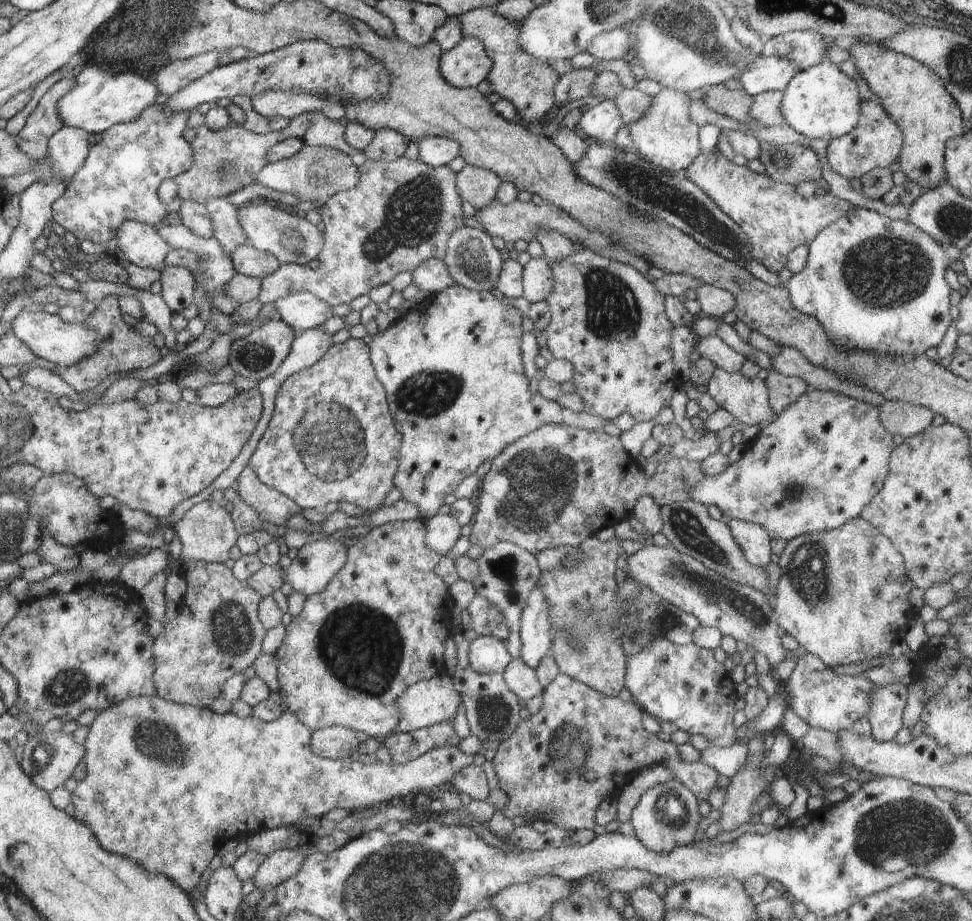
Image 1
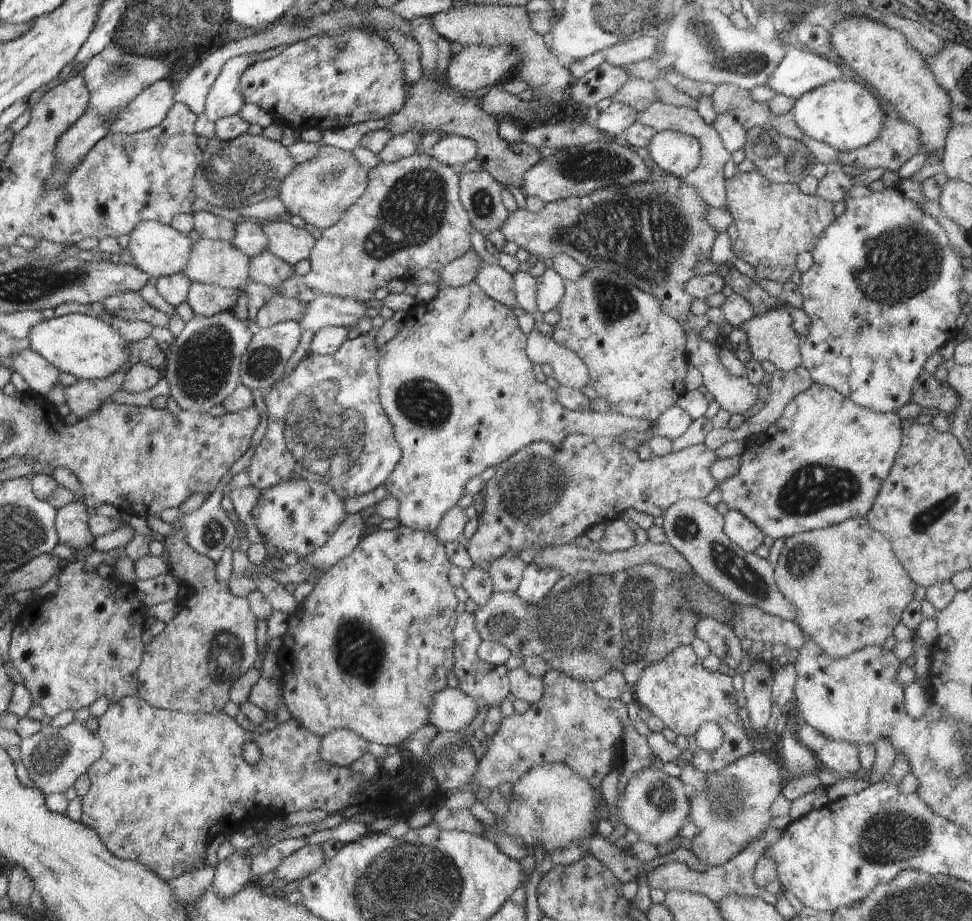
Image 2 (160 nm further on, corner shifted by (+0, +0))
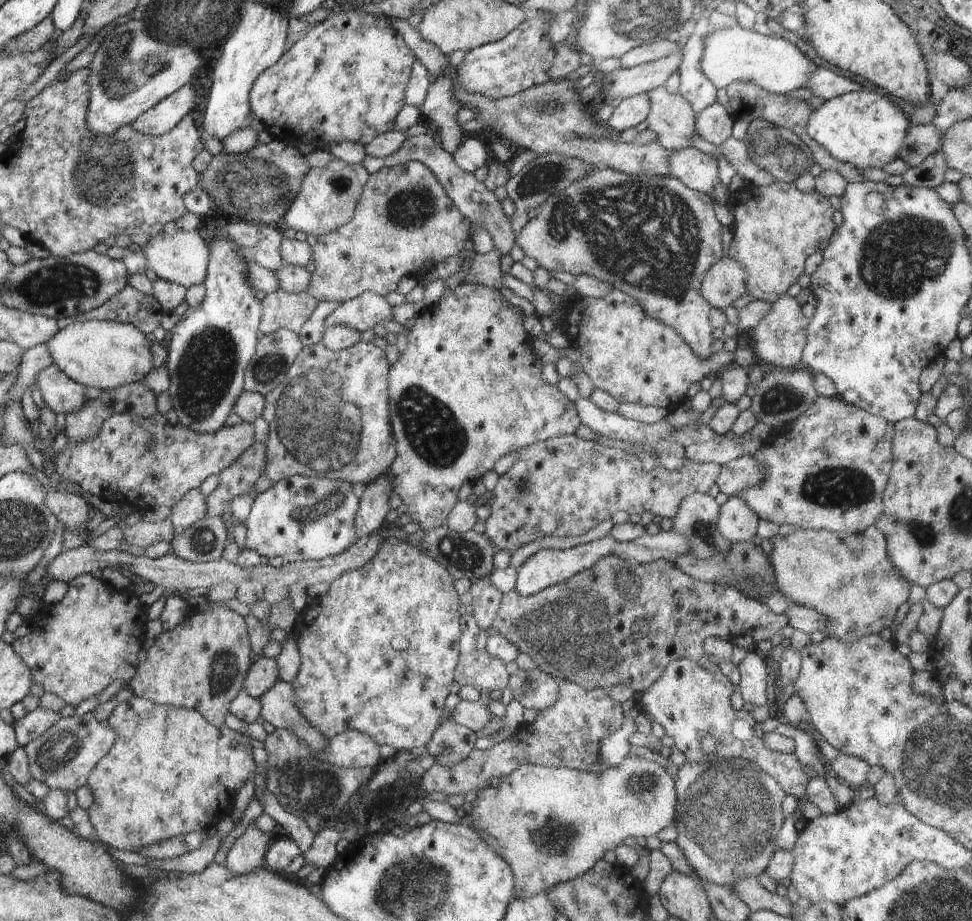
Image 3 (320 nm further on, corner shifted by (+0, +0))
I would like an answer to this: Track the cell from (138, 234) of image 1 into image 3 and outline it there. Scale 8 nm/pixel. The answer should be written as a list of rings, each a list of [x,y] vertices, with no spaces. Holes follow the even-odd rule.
[[[177,231],[173,236],[168,237],[163,236],[163,232],[158,233],[151,237],[151,241],[142,251],[146,256],[147,268],[153,270],[159,279],[176,283],[184,288],[204,284],[210,251],[198,231]]]

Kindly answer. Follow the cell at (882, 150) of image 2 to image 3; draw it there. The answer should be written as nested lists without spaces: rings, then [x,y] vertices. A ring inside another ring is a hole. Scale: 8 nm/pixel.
[[[934,124],[909,126],[904,146],[897,158],[907,162],[911,167],[922,164],[930,155],[943,148],[943,134]]]

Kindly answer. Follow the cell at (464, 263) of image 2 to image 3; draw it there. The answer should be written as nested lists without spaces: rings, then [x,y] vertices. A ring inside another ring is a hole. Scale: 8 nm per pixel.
[[[497,249],[482,254],[476,253],[470,266],[470,272],[465,275],[464,282],[484,285],[497,291],[505,286],[502,281],[501,252]]]

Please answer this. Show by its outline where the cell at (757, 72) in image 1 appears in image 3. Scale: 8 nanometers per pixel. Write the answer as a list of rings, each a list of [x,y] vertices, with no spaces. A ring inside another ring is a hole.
[[[815,66],[816,70],[804,86],[812,88],[814,96],[820,96],[824,100],[835,99],[843,94],[855,93],[862,86],[846,76],[839,76],[832,70]]]

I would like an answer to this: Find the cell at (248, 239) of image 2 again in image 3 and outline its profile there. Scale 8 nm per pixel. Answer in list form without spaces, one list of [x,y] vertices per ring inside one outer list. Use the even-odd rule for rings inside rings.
[[[260,224],[257,226],[260,233],[260,242],[254,249],[250,250],[252,258],[266,268],[275,273],[283,267],[281,257],[281,230],[278,226]]]

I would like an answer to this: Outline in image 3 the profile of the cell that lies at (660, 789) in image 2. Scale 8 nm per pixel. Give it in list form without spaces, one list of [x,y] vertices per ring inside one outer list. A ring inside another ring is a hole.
[[[629,754],[624,760],[615,767],[602,768],[599,773],[588,771],[579,771],[569,769],[568,767],[547,767],[544,765],[522,765],[513,770],[509,775],[501,776],[500,786],[484,787],[481,791],[474,793],[469,799],[472,804],[472,810],[468,815],[468,821],[471,827],[478,833],[479,837],[491,846],[491,849],[502,857],[502,860],[508,864],[513,872],[515,887],[513,888],[512,897],[514,899],[525,899],[535,897],[537,894],[548,894],[555,886],[577,879],[586,874],[598,861],[603,860],[603,854],[608,850],[614,850],[616,846],[624,844],[622,840],[632,836],[632,838],[647,838],[654,836],[662,829],[670,828],[669,826],[675,822],[676,814],[676,787],[675,782],[664,767],[660,766],[656,761],[646,759],[638,755]]]

